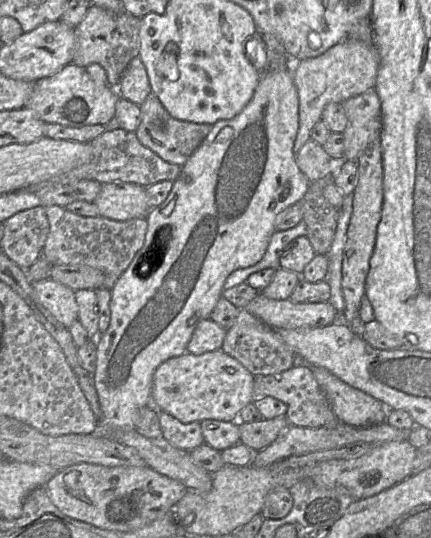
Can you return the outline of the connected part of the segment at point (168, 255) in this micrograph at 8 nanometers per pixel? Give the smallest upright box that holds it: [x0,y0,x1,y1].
[91,68,310,436]

